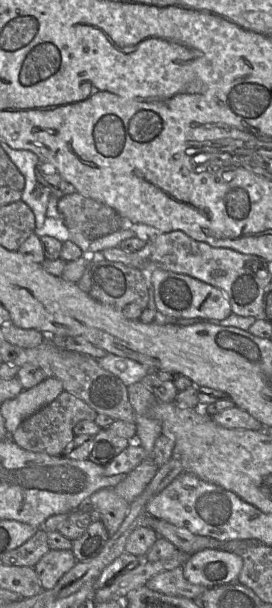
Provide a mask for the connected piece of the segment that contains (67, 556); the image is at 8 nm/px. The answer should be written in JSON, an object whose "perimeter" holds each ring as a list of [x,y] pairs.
{"perimeter":[[[50,549],[34,566],[43,590],[53,589],[76,563],[72,550]]]}

